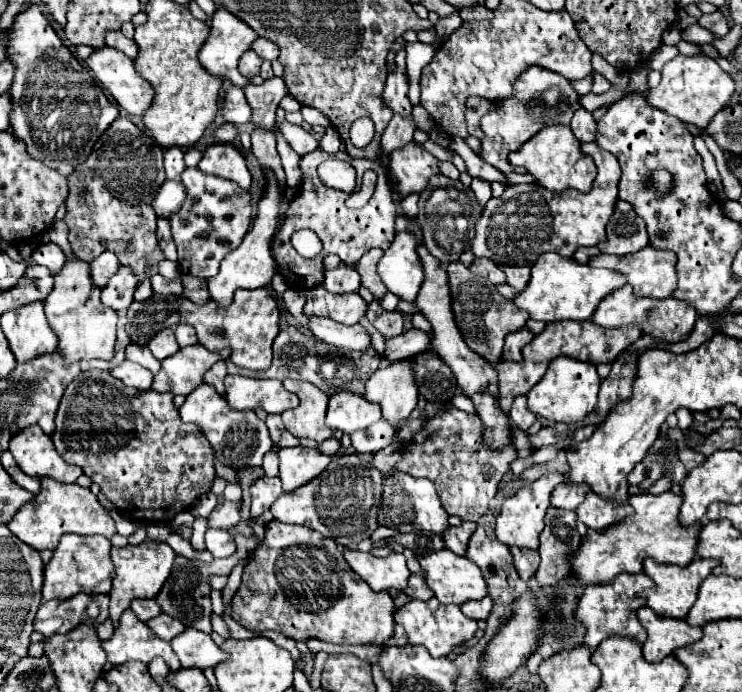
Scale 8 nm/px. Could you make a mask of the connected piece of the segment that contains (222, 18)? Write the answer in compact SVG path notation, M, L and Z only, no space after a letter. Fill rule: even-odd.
M217 8L215 16L211 18L211 32L209 32L209 38L207 42L203 44L203 48L199 50L197 54L197 60L199 64L211 74L211 76L219 76L223 80L229 80L231 84L243 88L245 86L245 80L241 80L241 74L237 70L237 64L239 64L239 58L247 52L247 48L251 46L253 40L257 40L257 32L253 32L243 20L237 20L231 12L225 12L225 8Z

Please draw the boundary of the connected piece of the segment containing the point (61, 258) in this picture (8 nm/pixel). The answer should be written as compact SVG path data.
M47 242L47 244L37 246L37 248L33 250L33 256L31 256L31 258L33 258L37 264L49 268L49 272L51 272L53 276L59 274L61 268L63 268L65 262L67 262L63 250L61 250L57 244L53 244L53 242Z

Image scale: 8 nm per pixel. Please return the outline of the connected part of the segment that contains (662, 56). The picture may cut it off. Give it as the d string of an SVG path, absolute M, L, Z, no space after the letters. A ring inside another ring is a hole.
M662 44L649 59L649 67L661 71L663 66L678 55L679 51L676 46Z

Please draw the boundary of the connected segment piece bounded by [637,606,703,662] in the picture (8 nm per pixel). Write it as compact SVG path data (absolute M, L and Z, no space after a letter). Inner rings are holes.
M649 606L639 608L639 622L647 630L647 640L643 644L643 656L647 662L661 662L673 650L701 640L703 630L691 626L685 620L657 616Z

